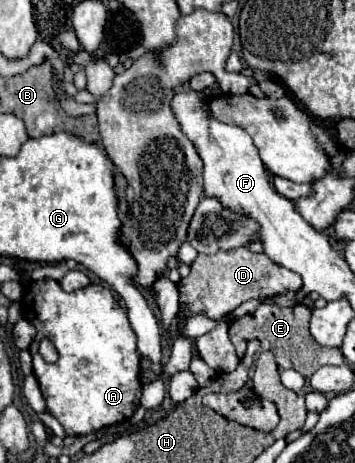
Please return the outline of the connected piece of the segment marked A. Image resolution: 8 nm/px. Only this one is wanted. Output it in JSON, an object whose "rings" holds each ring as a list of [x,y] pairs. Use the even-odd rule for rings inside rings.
{"rings":[[[56,280],[32,282],[22,296],[22,314],[24,318],[30,318],[30,322],[34,322],[38,330],[30,346],[30,354],[34,358],[34,376],[40,384],[48,412],[58,418],[66,436],[92,434],[100,428],[120,424],[132,418],[132,414],[140,406],[142,396],[142,382],[138,378],[140,354],[136,350],[136,334],[132,334],[128,316],[107,286],[90,284],[74,292],[64,292],[60,290],[60,284],[56,284]],[[44,338],[48,338],[60,354],[56,364],[48,364],[38,352],[40,340]]]}

